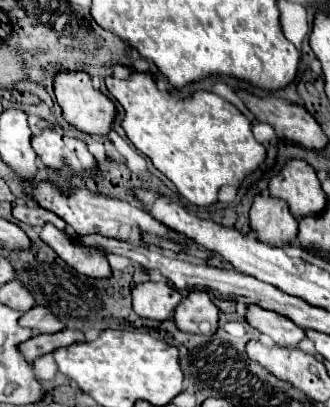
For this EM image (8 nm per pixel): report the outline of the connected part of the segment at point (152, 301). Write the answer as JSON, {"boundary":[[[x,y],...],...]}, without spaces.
{"boundary":[[[142,282],[132,290],[132,304],[136,314],[150,320],[166,320],[180,300],[182,294],[168,282]]]}

